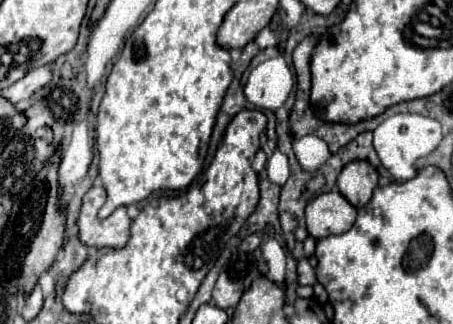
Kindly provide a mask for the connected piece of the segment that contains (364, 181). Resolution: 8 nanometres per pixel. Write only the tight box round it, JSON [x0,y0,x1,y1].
[338,160,378,208]

